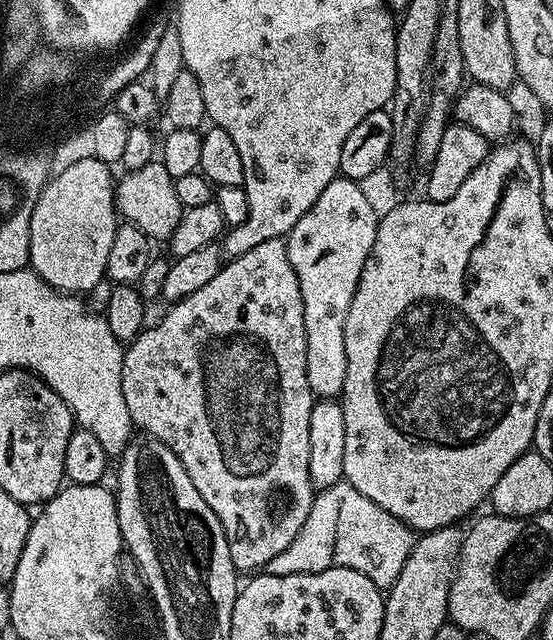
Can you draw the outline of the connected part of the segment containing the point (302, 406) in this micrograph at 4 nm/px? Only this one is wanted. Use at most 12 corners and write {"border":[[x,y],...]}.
{"border":[[231,258],[124,351],[238,571],[310,515],[302,287]]}

